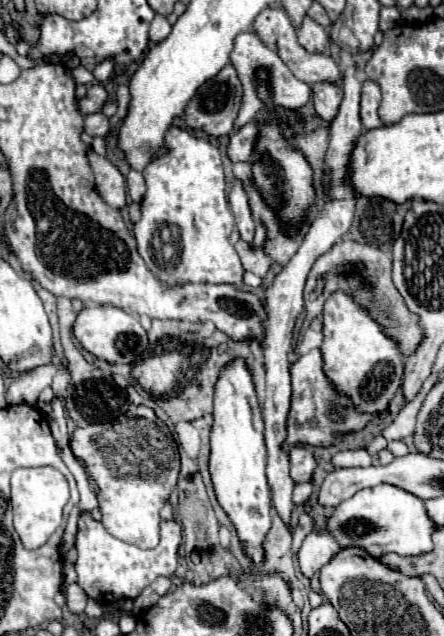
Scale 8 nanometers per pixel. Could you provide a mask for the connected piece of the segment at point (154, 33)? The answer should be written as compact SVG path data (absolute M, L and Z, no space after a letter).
M156 16L150 24L150 40L162 42L170 34L170 30L172 30L172 26L168 24L168 20L164 16Z

